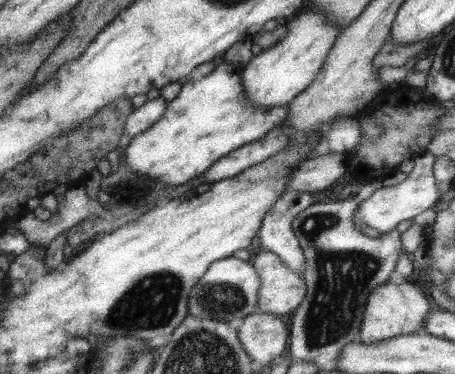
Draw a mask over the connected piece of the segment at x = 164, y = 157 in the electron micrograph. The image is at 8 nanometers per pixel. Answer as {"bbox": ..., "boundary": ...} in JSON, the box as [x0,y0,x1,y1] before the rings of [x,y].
{"bbox":[121,60,288,188],"boundary":[[[223,60],[199,80],[183,80],[179,93],[166,104],[163,116],[145,132],[131,137],[130,143],[121,148],[122,162],[136,175],[145,175],[147,179],[151,177],[153,181],[161,181],[174,188],[185,184],[193,176],[200,176],[208,166],[228,152],[255,142],[268,132],[280,128],[288,120],[288,104],[268,109],[252,105],[244,95],[241,71],[241,67]]]}

